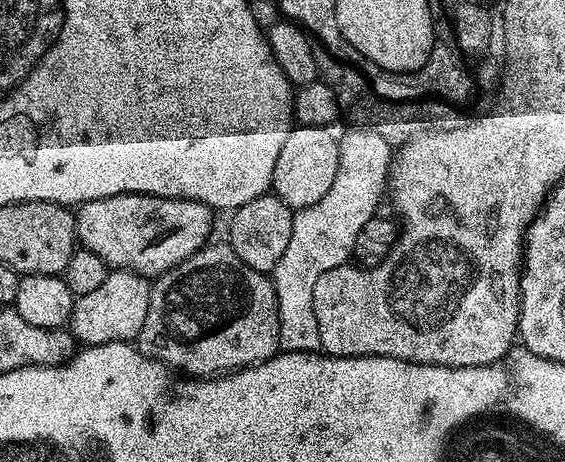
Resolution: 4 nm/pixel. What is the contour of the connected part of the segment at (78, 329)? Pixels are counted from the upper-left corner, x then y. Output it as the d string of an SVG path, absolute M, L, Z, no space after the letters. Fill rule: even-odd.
M127 270L109 271L106 282L91 294L75 297L70 331L81 345L109 344L115 340L132 342L139 337L150 310L152 284L145 277Z

